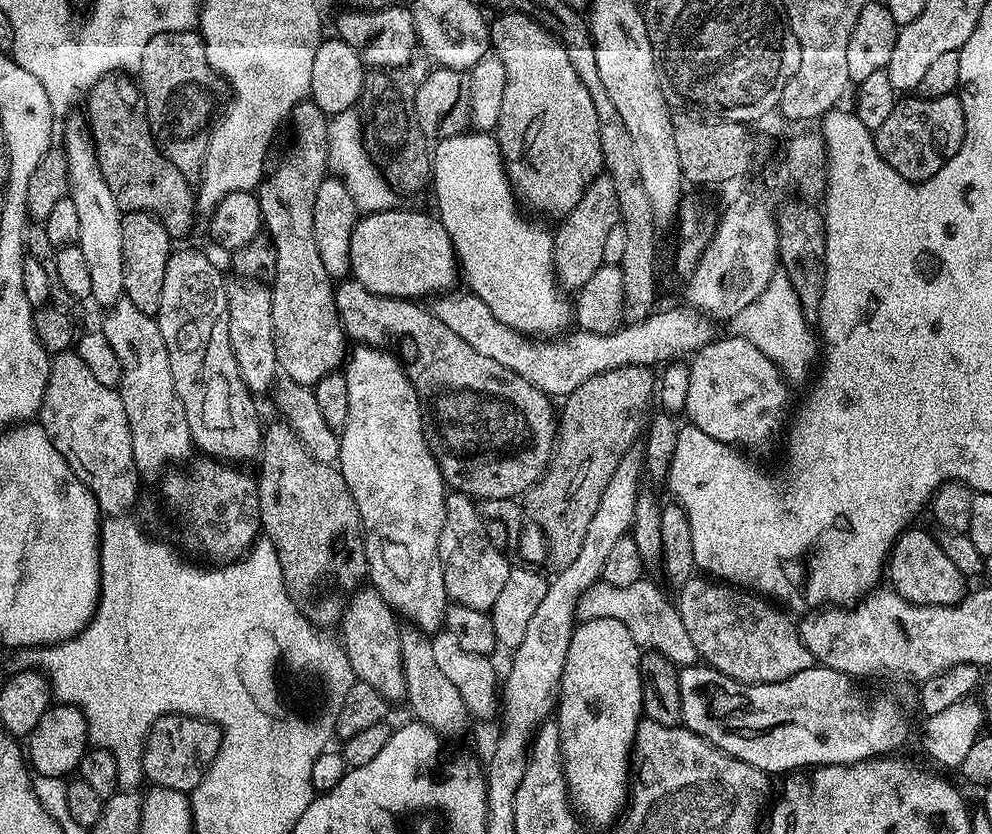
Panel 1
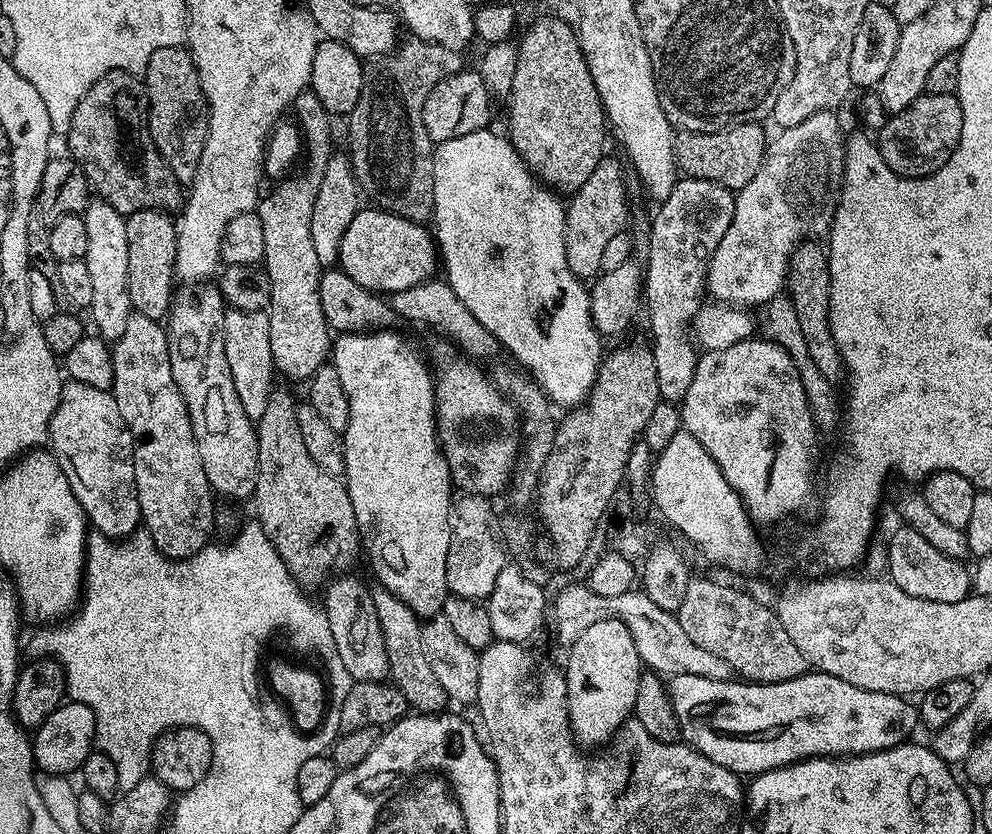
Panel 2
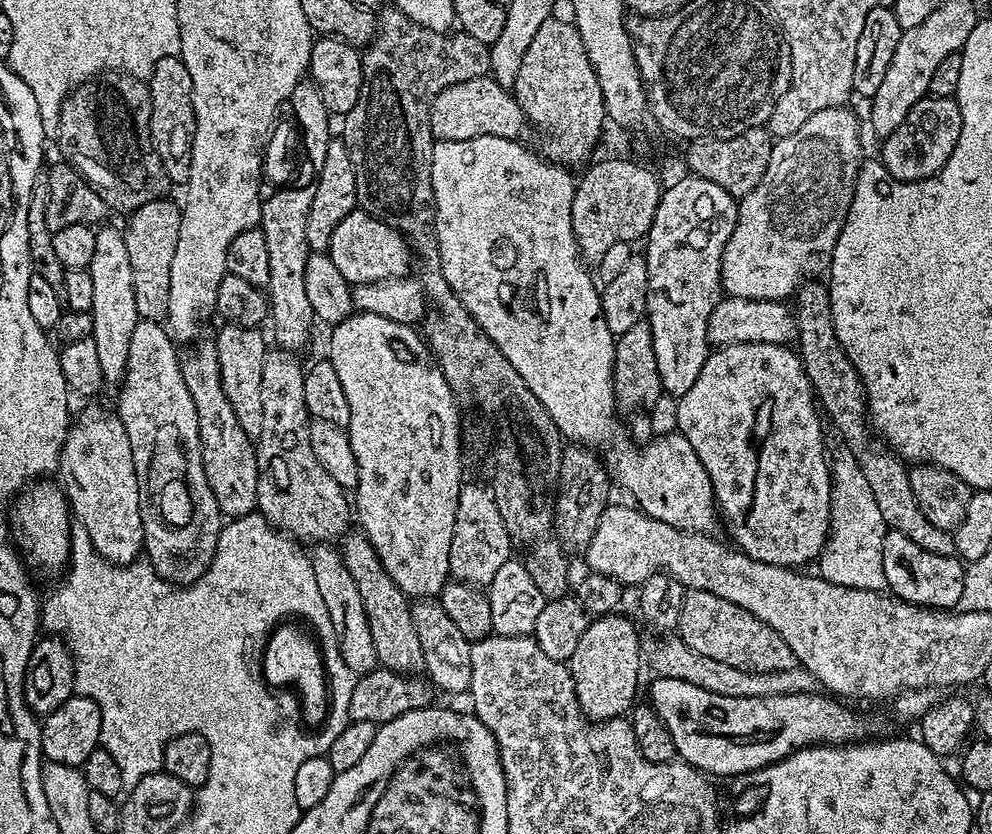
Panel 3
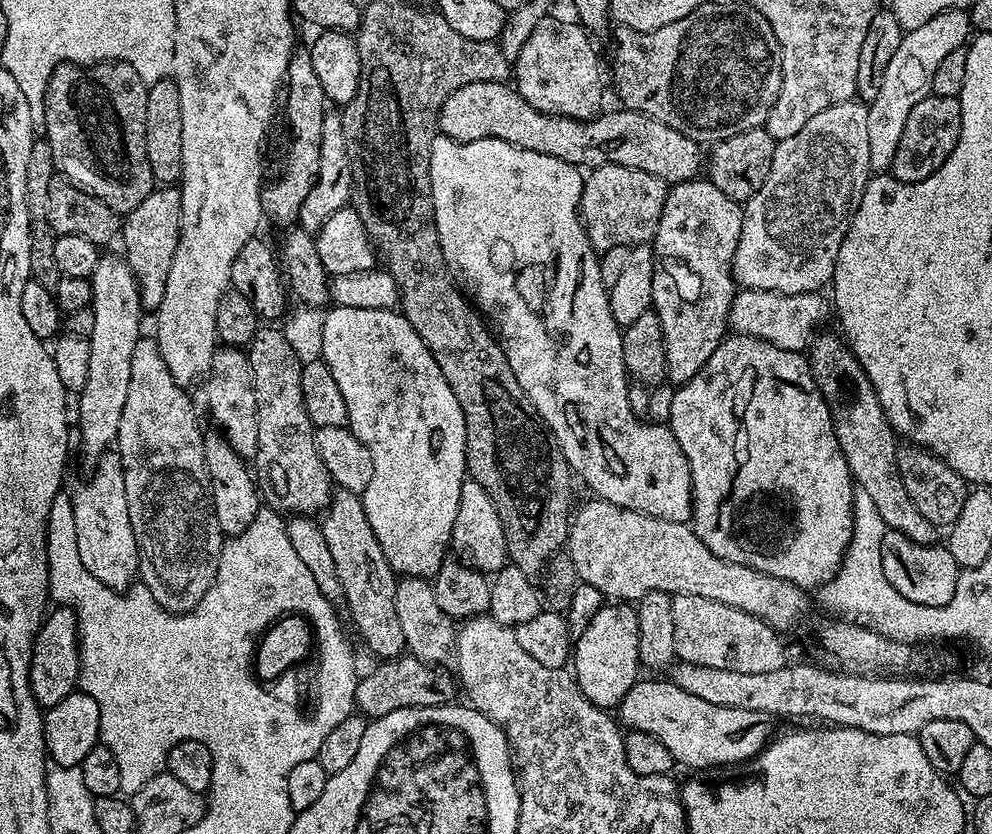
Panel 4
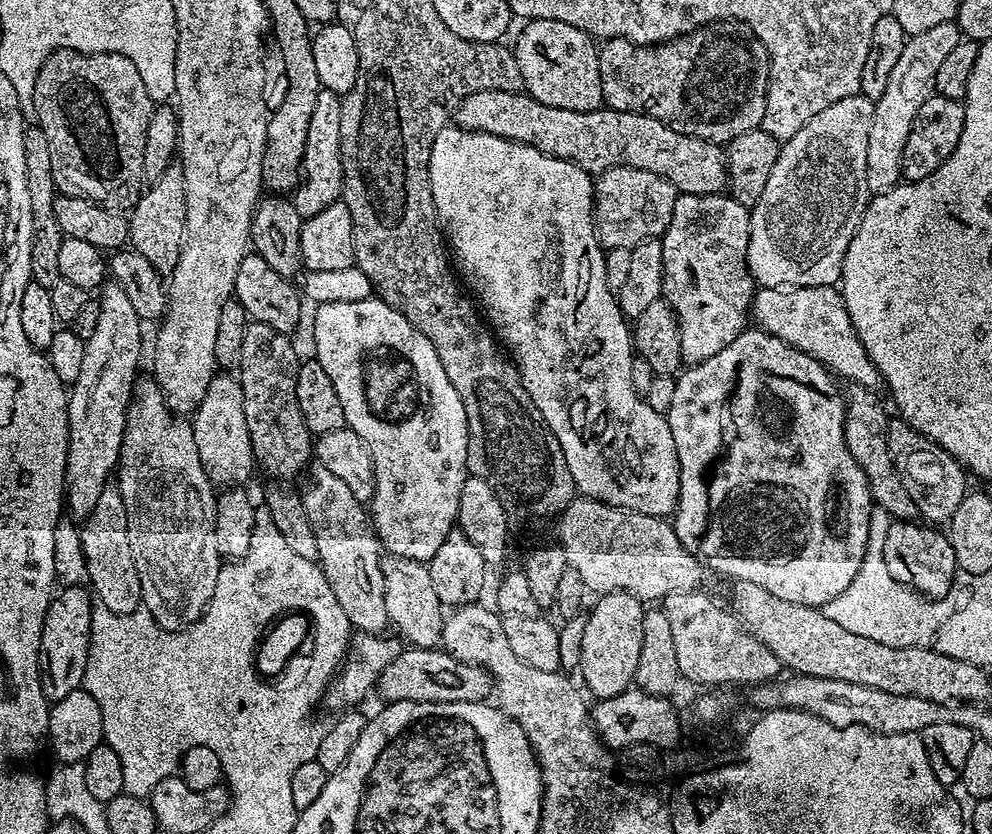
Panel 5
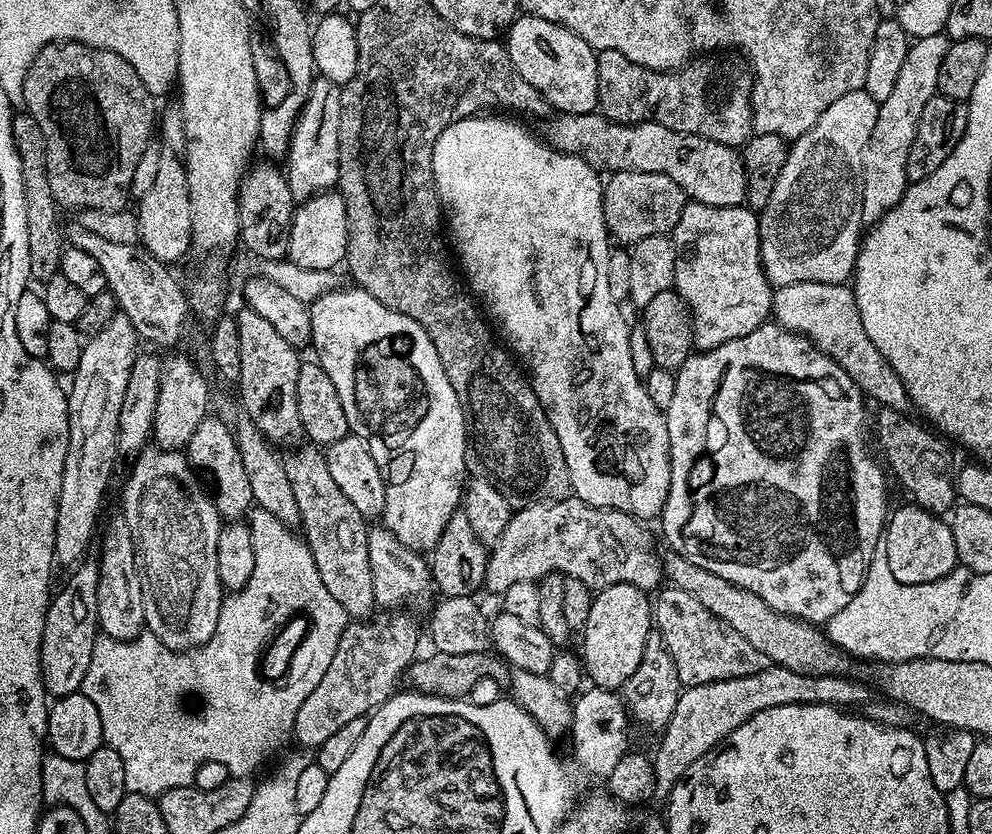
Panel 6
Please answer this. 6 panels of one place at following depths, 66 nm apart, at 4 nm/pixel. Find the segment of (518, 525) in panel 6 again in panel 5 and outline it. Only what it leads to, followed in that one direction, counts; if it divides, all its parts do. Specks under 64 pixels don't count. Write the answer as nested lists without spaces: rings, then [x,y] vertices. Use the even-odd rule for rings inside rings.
[[[577,498],[560,513],[558,523],[559,547],[564,549],[568,567],[582,574],[589,593],[625,592],[641,602],[660,602],[672,592],[691,592],[701,587],[705,565],[682,546],[667,519],[612,508],[600,500]]]

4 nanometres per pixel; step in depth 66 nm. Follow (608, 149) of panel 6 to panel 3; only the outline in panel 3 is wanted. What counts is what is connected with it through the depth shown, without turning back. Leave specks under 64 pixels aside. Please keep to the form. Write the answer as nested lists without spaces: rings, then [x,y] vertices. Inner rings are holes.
[[[491,75],[446,86],[430,106],[430,130],[436,140],[462,142],[479,136],[520,140],[524,128],[526,129],[526,121],[522,106],[518,106],[515,95],[509,89],[498,86]]]

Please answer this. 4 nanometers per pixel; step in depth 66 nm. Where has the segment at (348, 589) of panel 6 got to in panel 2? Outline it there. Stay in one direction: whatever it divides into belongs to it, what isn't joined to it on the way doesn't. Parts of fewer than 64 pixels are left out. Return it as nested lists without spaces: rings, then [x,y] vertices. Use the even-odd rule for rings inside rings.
[[[379,586],[373,587],[371,589],[372,601],[374,602],[374,610],[378,610],[378,626],[382,626],[382,638],[386,642],[386,658],[388,659],[388,676],[394,681],[396,687],[402,690],[402,694],[405,698],[407,698],[409,705],[417,713],[420,714],[440,714],[445,711],[444,704],[447,705],[449,703],[448,695],[446,694],[446,690],[442,690],[442,682],[438,682],[437,676],[434,675],[434,669],[430,666],[430,661],[426,659],[426,650],[422,646],[422,630],[424,629],[421,617],[418,617],[414,614],[414,610],[410,610],[410,606],[406,606],[406,602],[402,602],[402,598],[394,598],[394,594],[390,594],[384,588]]]

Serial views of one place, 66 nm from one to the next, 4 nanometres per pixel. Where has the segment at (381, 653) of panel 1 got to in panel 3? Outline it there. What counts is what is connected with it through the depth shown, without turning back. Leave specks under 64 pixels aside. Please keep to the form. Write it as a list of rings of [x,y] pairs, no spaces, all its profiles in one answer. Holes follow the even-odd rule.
[[[331,543],[311,545],[310,559],[314,570],[314,582],[318,582],[322,602],[326,602],[326,614],[330,614],[330,623],[334,626],[334,634],[338,642],[338,650],[342,654],[342,662],[346,662],[346,666],[350,666],[353,674],[372,671],[377,667],[374,637],[370,634],[370,622],[366,622],[362,594],[358,594],[358,586],[355,585],[350,570],[346,570],[339,551]]]

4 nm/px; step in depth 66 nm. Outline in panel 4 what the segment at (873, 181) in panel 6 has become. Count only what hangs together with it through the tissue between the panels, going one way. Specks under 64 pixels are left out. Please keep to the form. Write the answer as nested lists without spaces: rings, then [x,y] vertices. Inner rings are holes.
[[[957,6],[942,14],[934,14],[930,22],[918,26],[918,30],[905,32],[902,42],[898,42],[898,50],[894,58],[890,58],[890,66],[886,66],[886,74],[882,77],[882,90],[878,90],[878,98],[867,105],[866,127],[873,173],[884,174],[891,169],[898,142],[902,139],[902,130],[906,127],[906,118],[910,118],[910,110],[932,95],[934,70],[938,70],[940,63],[952,51],[969,43],[974,29],[969,13],[965,9],[963,12],[962,8]]]

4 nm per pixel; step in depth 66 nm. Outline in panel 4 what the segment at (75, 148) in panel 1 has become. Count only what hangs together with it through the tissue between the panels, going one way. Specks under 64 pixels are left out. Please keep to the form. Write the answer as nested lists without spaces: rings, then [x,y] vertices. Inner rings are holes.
[[[101,255],[90,279],[94,330],[86,338],[90,346],[90,371],[86,374],[86,386],[78,394],[80,444],[84,447],[86,455],[100,458],[115,445],[116,435],[120,429],[122,410],[126,406],[130,390],[130,358],[134,358],[134,346],[142,338],[142,309],[136,276],[123,255]]]

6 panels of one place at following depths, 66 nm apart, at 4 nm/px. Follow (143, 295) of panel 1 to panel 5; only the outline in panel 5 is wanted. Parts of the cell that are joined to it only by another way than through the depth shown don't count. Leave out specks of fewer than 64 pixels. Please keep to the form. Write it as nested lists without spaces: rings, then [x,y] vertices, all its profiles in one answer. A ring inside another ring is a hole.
[[[179,162],[168,165],[166,174],[162,178],[151,181],[140,193],[138,202],[130,210],[128,216],[128,238],[131,247],[154,270],[161,274],[171,274],[174,266],[178,266],[180,251],[184,245],[184,231],[186,230],[186,186],[184,185],[184,171]]]

